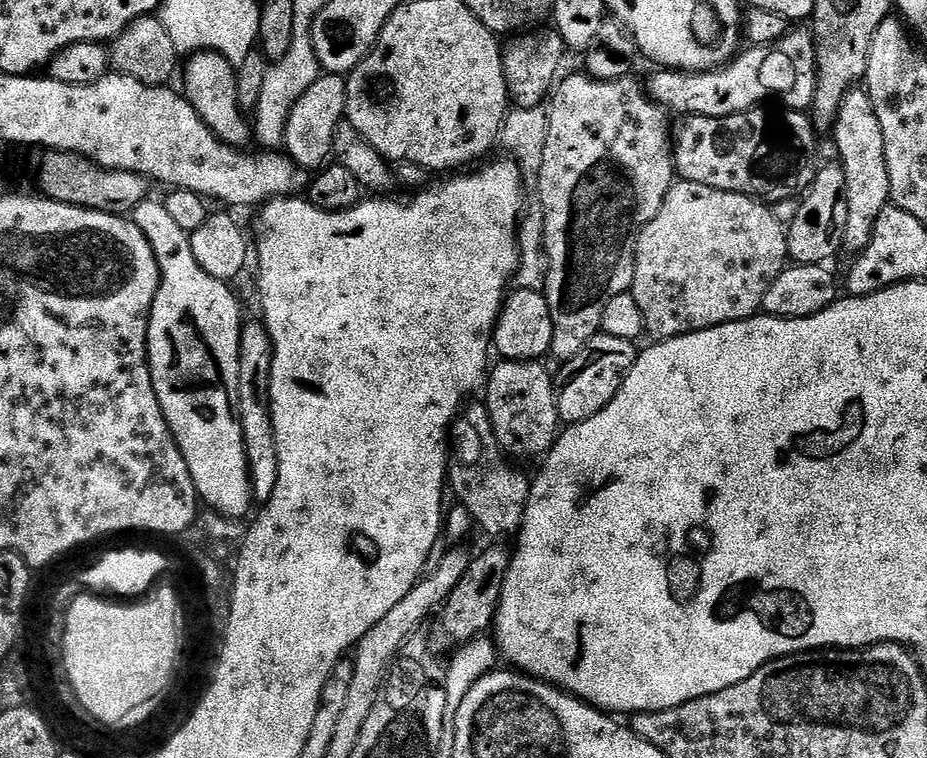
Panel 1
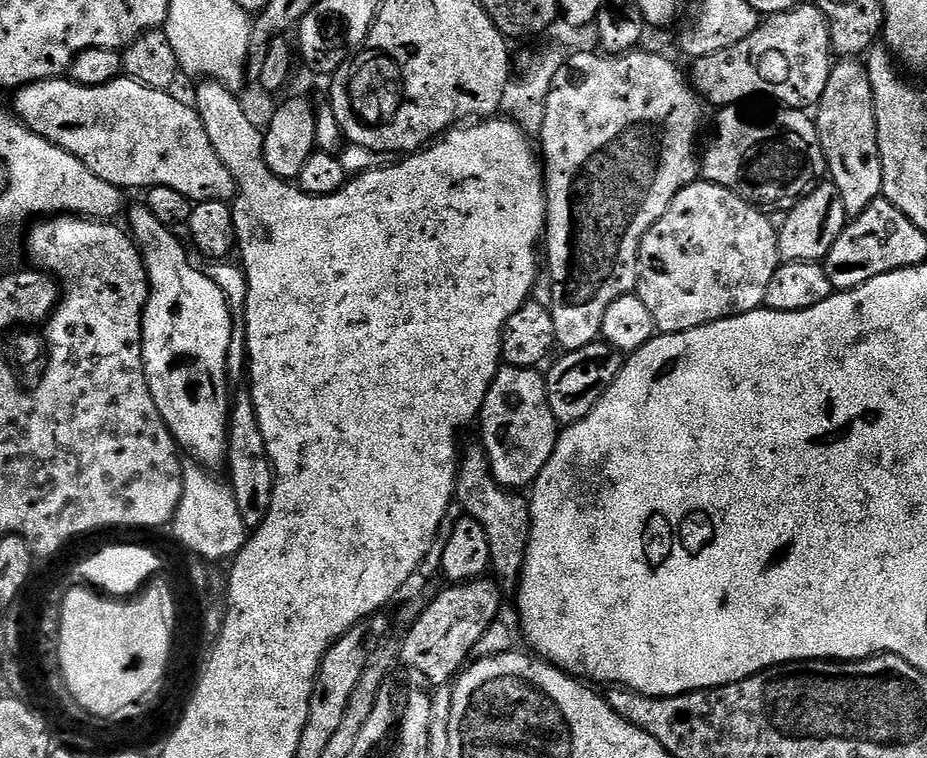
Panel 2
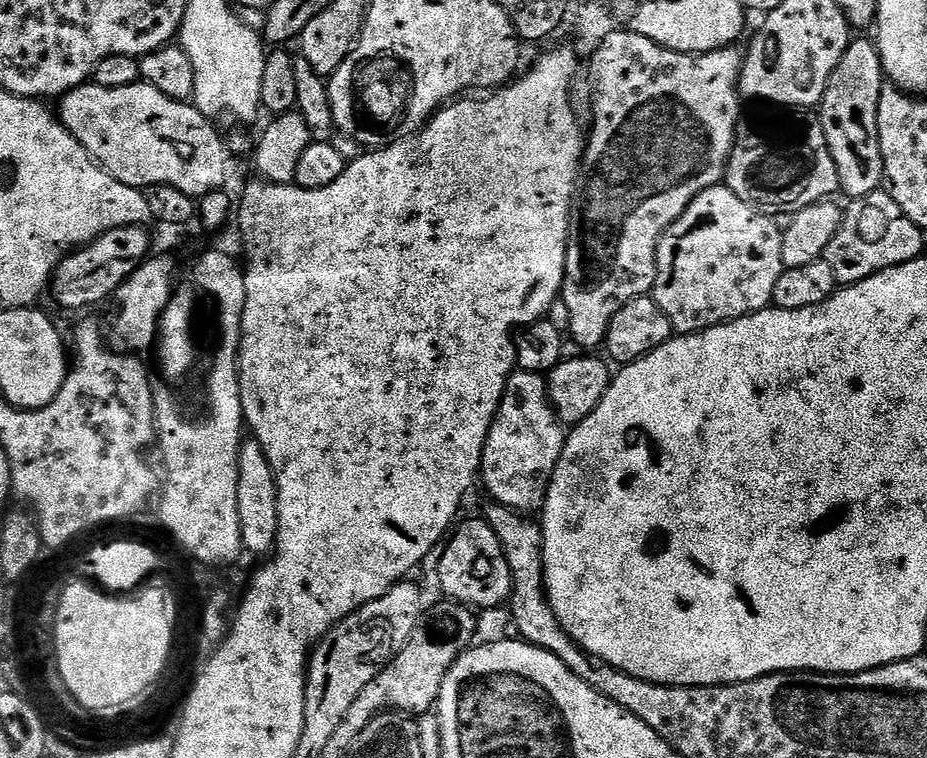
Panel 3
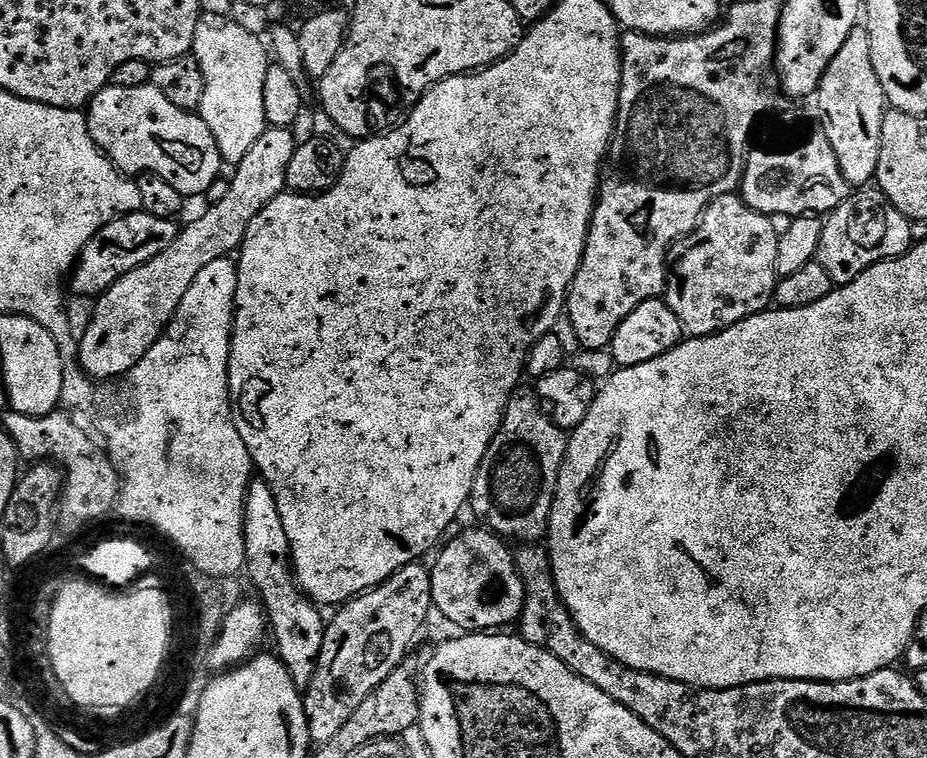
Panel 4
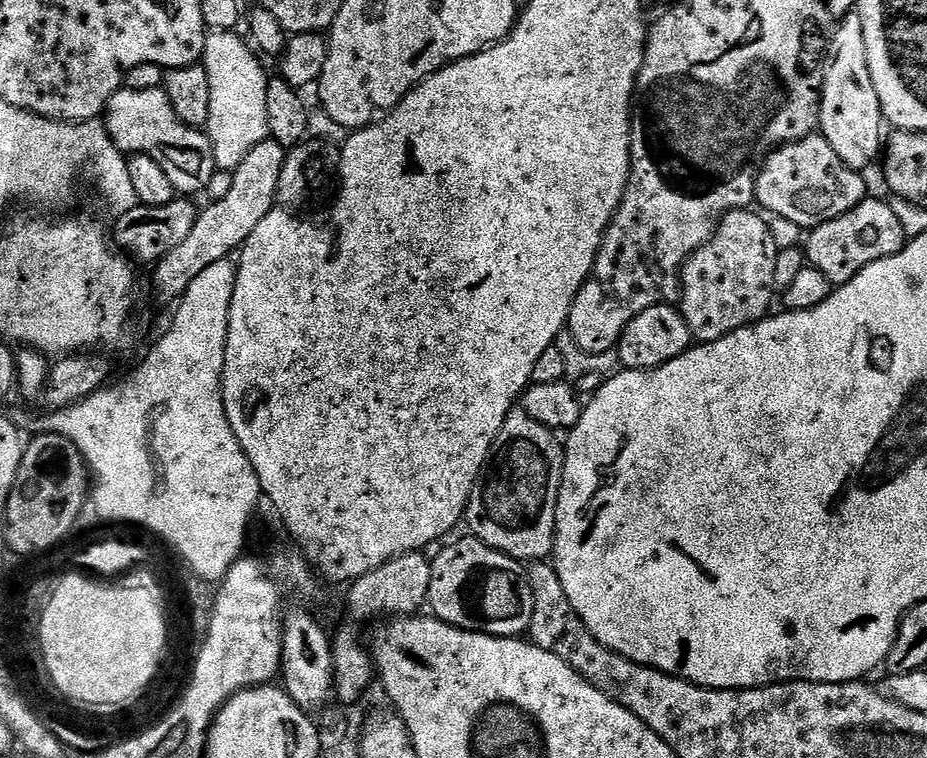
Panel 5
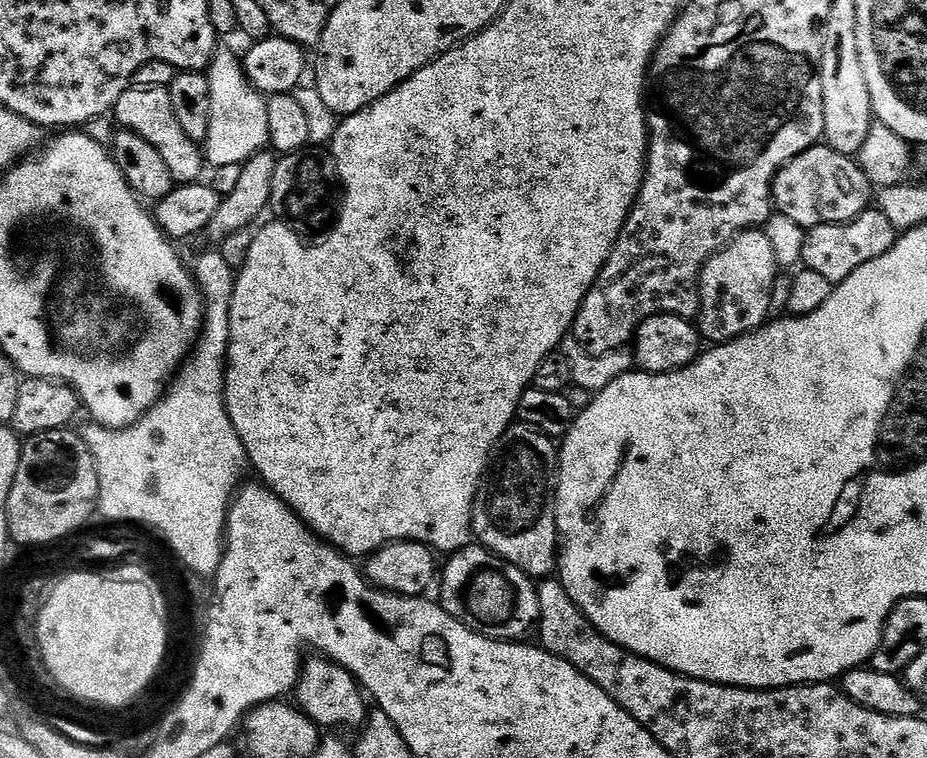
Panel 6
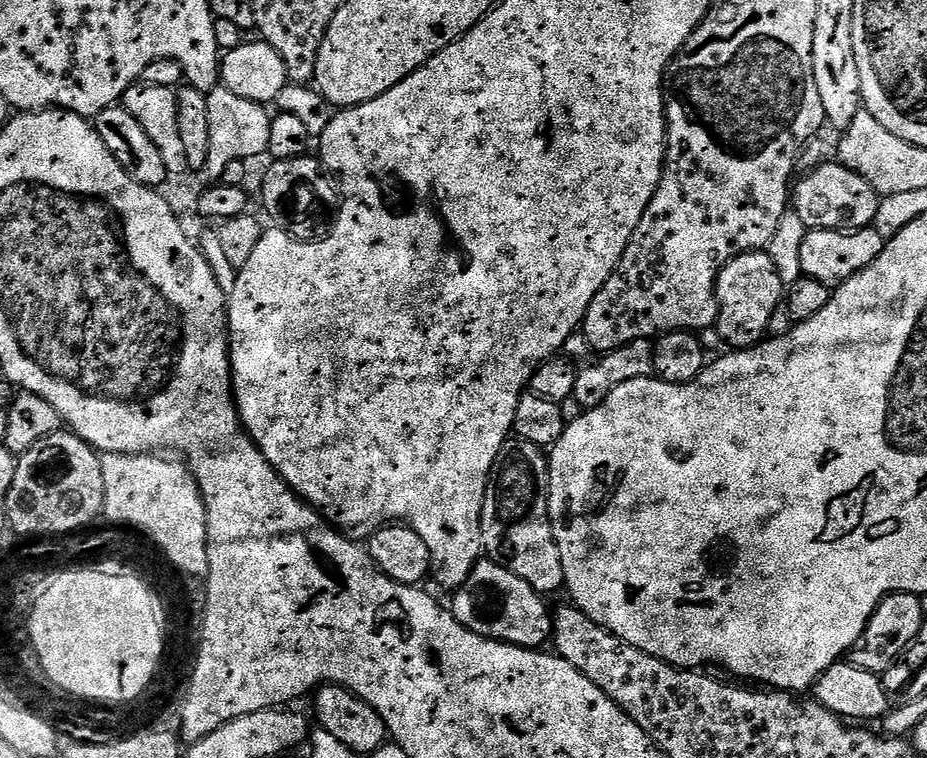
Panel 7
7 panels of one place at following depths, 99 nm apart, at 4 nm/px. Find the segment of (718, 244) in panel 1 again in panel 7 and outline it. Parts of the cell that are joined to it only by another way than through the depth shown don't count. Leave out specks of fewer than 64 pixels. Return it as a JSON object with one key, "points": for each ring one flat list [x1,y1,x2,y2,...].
{"points":[[767,250,747,252,734,258,720,269,716,279,718,318,715,335,720,335,721,342,728,344,724,346,729,349,752,348,765,339,770,318,774,318,774,310,785,296,786,286]]}

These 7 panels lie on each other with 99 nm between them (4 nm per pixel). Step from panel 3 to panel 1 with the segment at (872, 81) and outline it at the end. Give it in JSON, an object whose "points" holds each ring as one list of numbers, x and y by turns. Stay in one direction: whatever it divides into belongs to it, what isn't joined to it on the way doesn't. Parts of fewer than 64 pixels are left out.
{"points":[[853,87,846,98,842,98,842,106,836,115,836,123,830,129,830,135,840,151,838,163,846,174,844,193,848,199,848,213,844,248,856,254,868,245,878,214,882,214,882,210,890,204,890,174,886,170,882,126,878,126,878,114,874,114,874,106,863,87]]}

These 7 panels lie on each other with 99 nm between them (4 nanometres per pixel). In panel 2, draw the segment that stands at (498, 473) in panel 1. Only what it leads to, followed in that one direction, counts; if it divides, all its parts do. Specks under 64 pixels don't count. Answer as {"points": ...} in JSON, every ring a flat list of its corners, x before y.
{"points":[[483,447,463,449,456,469,457,505,461,504,463,515,474,518,482,530,486,530,486,538,490,542,492,555,491,571,505,593,515,593,520,586,520,576,524,573,526,550,530,542,532,529,532,509,529,501,523,495,512,490,501,488,490,470,490,461]]}

